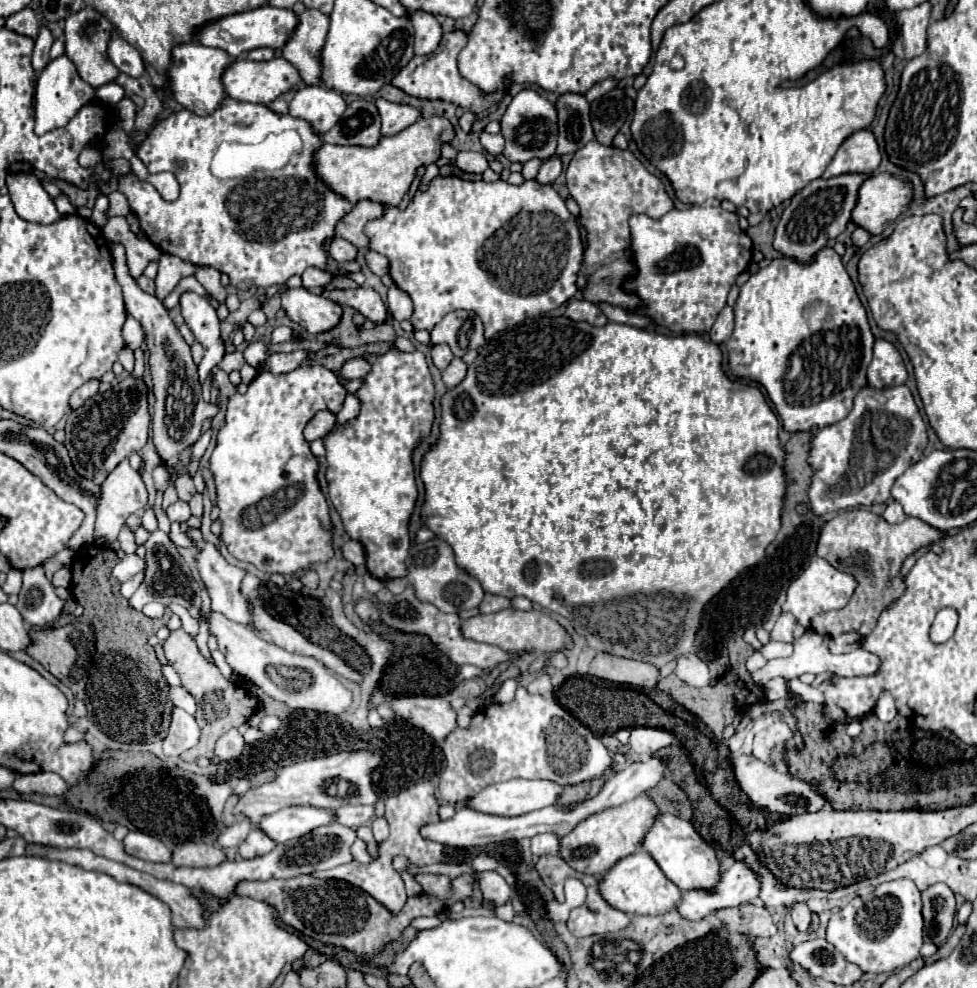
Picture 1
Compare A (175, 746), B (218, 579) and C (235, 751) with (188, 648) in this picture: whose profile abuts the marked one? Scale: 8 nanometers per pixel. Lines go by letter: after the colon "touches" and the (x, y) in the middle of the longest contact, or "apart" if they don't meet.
A: touches (200, 731)
B: apart
C: touches (219, 738)

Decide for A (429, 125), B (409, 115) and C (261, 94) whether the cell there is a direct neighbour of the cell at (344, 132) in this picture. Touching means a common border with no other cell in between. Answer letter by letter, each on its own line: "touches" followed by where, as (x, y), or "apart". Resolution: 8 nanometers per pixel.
A: touches (353, 145)
B: touches (379, 118)
C: apart

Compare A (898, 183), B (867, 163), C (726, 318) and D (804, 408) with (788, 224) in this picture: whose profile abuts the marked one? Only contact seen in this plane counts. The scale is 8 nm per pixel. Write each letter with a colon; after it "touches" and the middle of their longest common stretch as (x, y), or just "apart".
A: touches (857, 198)
B: touches (846, 172)
C: apart
D: touches (807, 261)

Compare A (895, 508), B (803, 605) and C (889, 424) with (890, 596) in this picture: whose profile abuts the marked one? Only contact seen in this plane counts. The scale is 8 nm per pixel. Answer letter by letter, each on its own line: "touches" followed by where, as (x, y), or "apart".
A: touches (891, 522)
B: touches (841, 572)
C: touches (853, 507)

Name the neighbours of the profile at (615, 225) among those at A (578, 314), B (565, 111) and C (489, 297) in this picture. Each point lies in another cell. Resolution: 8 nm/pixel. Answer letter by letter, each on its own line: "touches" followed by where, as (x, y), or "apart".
A: touches (590, 302)
B: touches (583, 146)
C: touches (579, 269)

